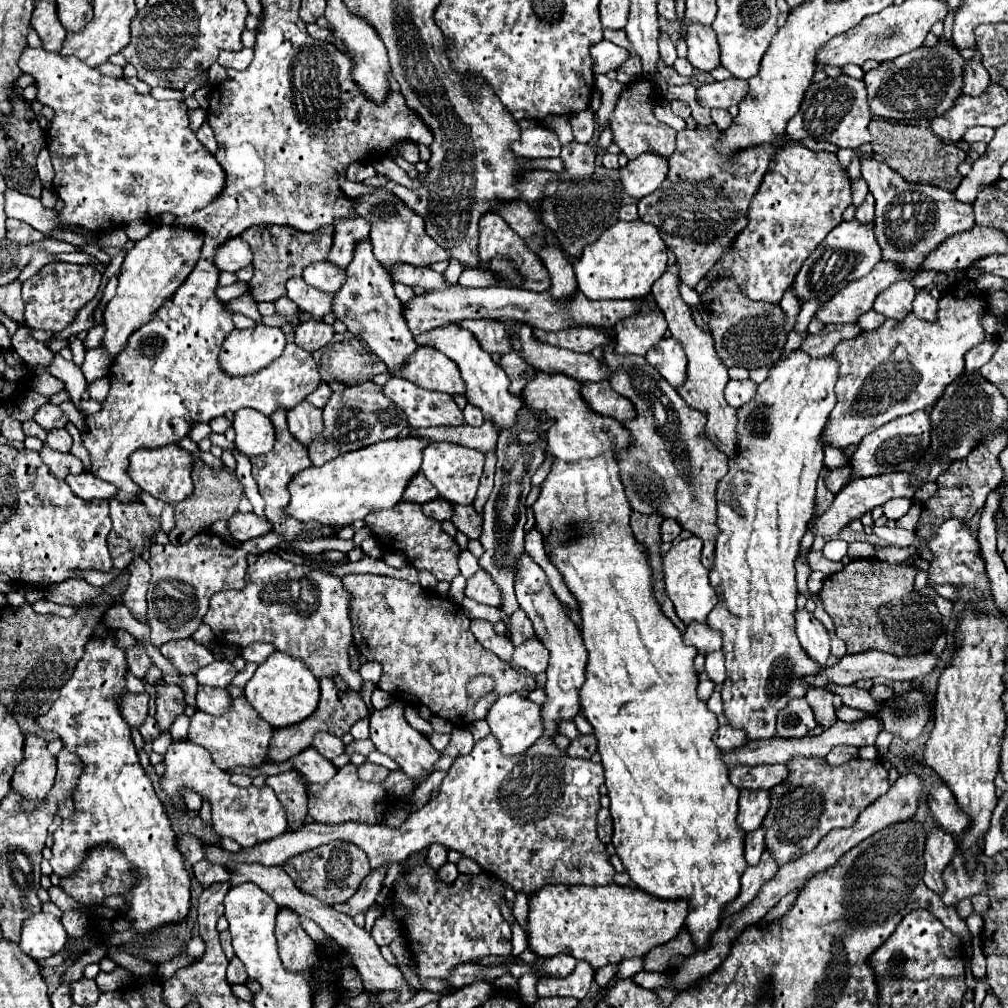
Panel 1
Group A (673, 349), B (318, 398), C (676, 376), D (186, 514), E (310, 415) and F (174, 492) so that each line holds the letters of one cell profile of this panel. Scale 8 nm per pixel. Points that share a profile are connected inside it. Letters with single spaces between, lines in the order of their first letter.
A C
B
D
E
F

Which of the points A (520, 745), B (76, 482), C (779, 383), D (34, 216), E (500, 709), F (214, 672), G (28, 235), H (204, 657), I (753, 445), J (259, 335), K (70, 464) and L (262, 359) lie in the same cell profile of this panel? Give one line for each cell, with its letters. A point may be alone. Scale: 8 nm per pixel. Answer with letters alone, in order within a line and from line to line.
A E
B
C I
D
F
G
H
J L
K

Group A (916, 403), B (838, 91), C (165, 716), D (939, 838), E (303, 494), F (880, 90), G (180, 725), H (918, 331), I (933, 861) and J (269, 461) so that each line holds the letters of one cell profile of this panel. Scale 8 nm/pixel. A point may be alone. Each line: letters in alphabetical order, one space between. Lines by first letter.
A H
B
C
D I
E
F
G
J

